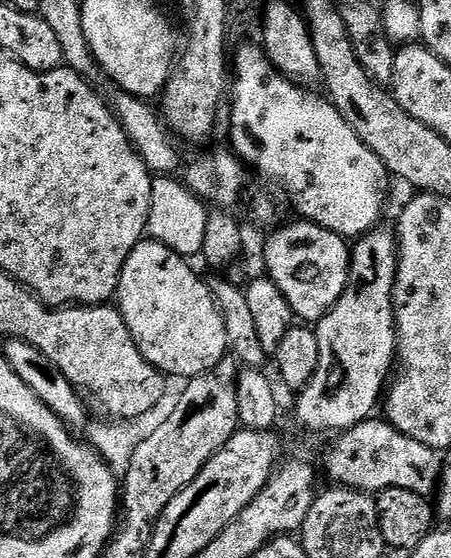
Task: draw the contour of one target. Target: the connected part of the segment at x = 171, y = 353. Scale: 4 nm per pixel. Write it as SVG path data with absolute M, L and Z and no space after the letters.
M151 237L143 238L134 246L132 253L128 253L128 261L124 261L116 292L116 306L144 358L163 375L183 375L183 380L189 381L195 375L212 369L227 355L228 348L224 321L214 304L214 294L210 292L207 280L202 280L186 263L189 262L164 243Z

